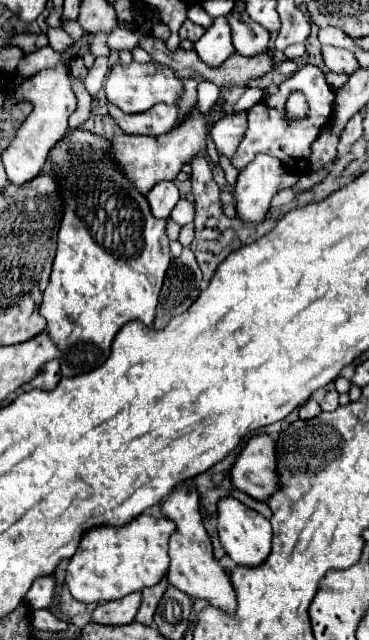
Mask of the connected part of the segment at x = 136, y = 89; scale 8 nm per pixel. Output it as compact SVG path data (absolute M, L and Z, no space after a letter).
M132 61L130 65L120 65L118 63L112 69L112 73L106 77L104 91L106 91L106 99L112 105L116 105L118 109L122 109L124 113L144 113L158 103L176 105L178 95L182 95L182 83L170 67L164 67L160 63L142 65L142 63Z

